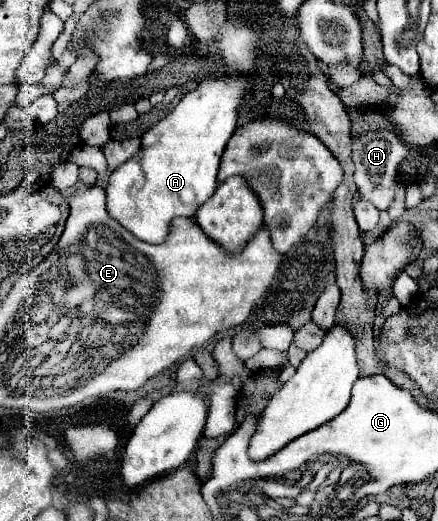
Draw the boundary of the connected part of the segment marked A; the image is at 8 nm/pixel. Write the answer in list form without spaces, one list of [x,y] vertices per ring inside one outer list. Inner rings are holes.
[[[232,22],[232,28],[224,32],[218,40],[218,48],[222,54],[222,62],[228,66],[228,74],[222,78],[206,78],[196,92],[188,92],[182,96],[182,100],[154,126],[150,126],[142,136],[142,156],[140,158],[130,158],[122,166],[118,166],[108,180],[106,186],[106,210],[108,216],[116,222],[120,222],[128,232],[132,232],[136,238],[151,243],[162,243],[168,232],[169,224],[176,216],[194,216],[196,214],[196,204],[204,204],[216,190],[218,180],[218,168],[220,168],[220,158],[222,152],[236,128],[236,118],[238,118],[238,106],[240,100],[246,96],[248,82],[246,76],[248,72],[254,70],[256,58],[252,52],[258,36],[254,28],[248,28],[242,22]]]

